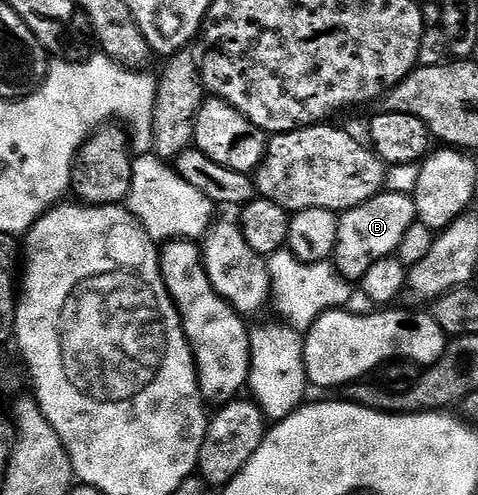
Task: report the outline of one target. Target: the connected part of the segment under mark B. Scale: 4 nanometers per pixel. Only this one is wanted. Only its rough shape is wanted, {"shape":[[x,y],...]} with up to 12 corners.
{"shape":[[407,194],[343,212],[334,266],[363,280],[417,222]]}

